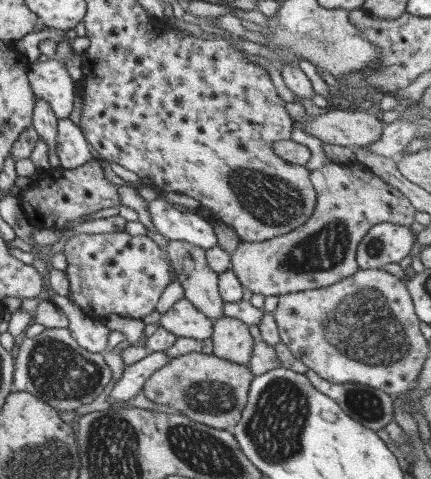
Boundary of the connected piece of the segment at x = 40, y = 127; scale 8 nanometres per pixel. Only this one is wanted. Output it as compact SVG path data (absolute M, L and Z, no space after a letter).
M34 99L31 126L33 126L33 130L35 130L38 136L47 143L48 161L51 168L60 168L56 158L57 120L45 99Z

